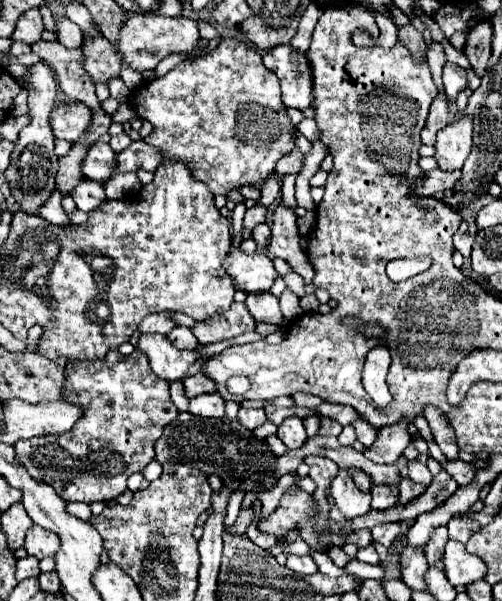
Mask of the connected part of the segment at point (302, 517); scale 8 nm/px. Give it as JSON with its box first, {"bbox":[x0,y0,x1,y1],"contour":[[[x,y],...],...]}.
{"bbox":[257,485,317,549],"contour":[[[293,485],[281,499],[279,507],[275,513],[257,523],[257,529],[263,533],[271,533],[275,537],[285,535],[289,529],[299,527],[301,529],[301,539],[311,547],[317,549],[317,535],[311,525],[311,517],[315,513],[315,507],[311,503],[311,495],[301,491],[297,485]]]}

